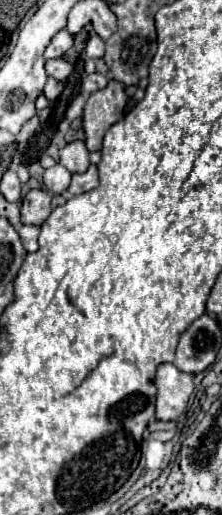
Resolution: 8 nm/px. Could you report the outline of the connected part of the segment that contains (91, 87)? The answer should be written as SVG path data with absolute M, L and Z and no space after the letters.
M97 72L87 74L81 83L81 89L89 94L97 92L97 90L101 90L105 86L107 86L107 76L103 76L103 74Z

